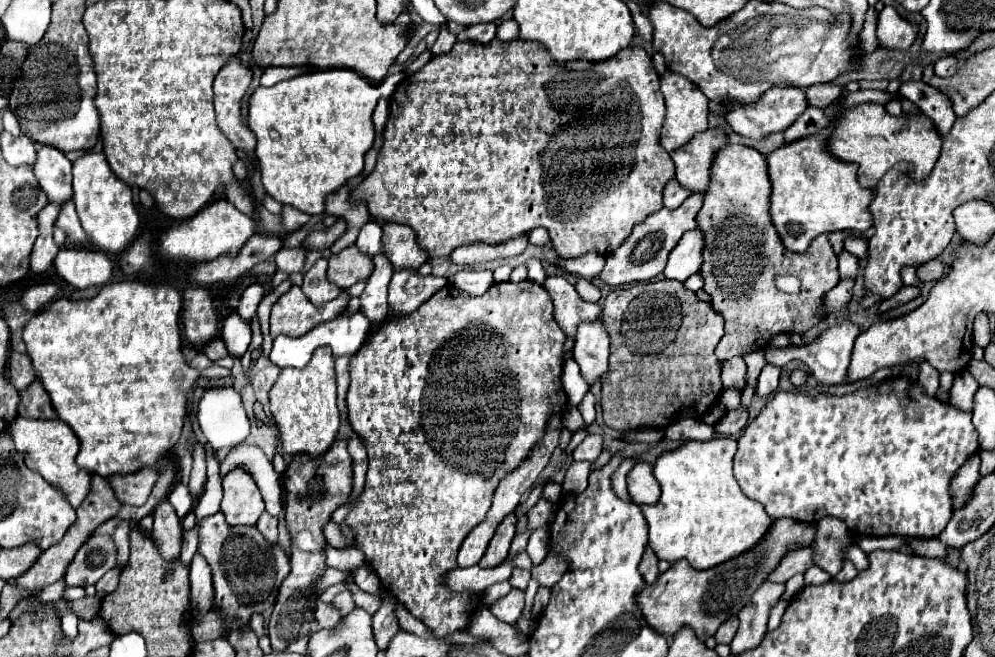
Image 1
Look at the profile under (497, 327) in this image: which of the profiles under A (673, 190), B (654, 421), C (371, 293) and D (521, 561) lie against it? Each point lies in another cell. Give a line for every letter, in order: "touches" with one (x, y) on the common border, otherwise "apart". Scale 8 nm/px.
A: apart
B: apart
C: touches (381, 321)
D: touches (454, 589)

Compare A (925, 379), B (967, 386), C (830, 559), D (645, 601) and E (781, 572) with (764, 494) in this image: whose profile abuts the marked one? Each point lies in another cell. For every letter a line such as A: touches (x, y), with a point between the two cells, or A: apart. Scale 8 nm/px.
A: touches (924, 389)
B: touches (958, 407)
C: touches (839, 520)
D: touches (795, 520)
E: apart

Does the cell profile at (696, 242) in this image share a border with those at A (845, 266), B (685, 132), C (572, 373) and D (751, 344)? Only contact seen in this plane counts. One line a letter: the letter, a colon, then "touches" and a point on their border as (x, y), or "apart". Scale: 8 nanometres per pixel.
A: apart
B: apart
C: apart
D: touches (703, 247)

